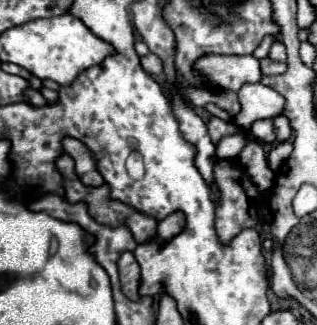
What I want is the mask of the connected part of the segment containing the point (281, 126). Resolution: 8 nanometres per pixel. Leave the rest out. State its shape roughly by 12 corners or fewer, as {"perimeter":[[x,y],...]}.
{"perimeter":[[282,115],[276,123],[276,143],[286,141],[292,135],[288,119]]}

